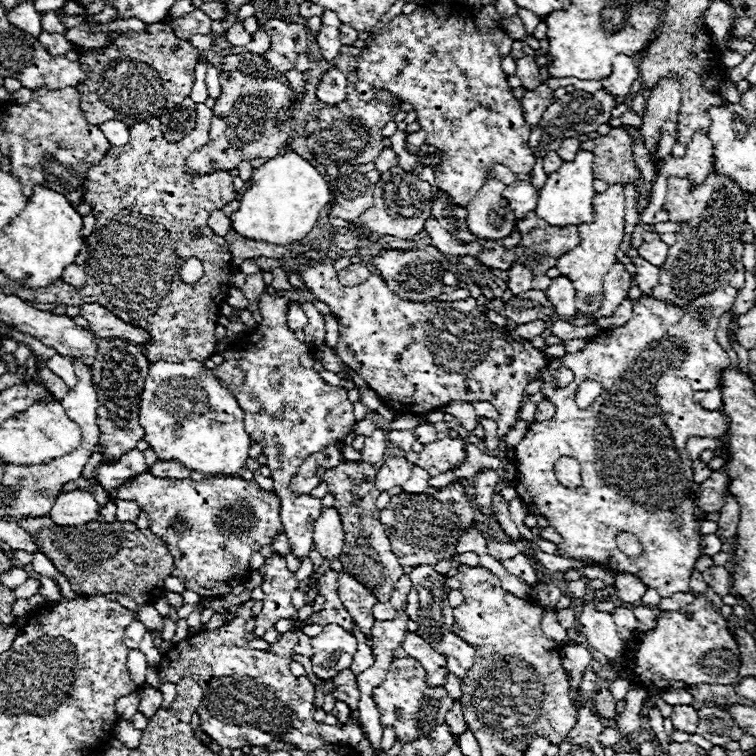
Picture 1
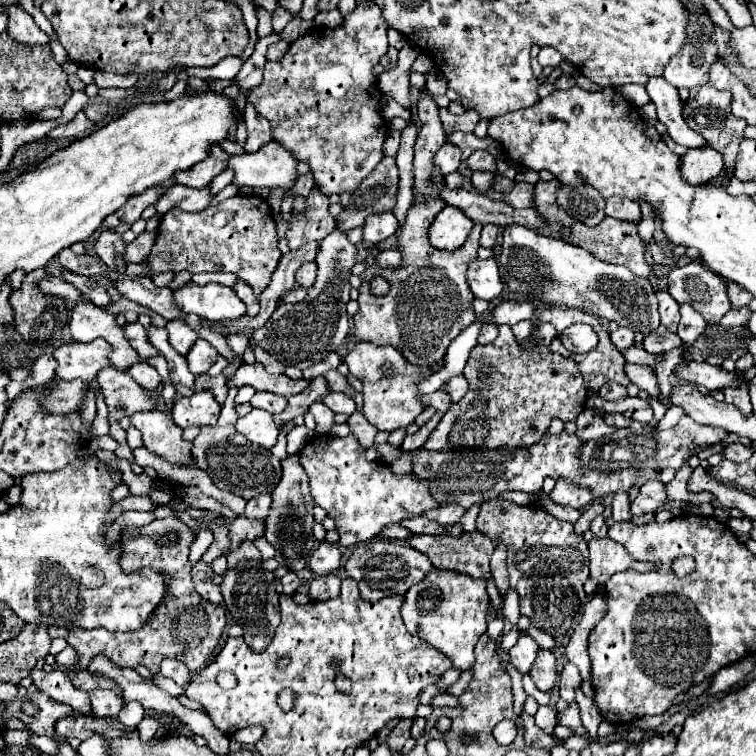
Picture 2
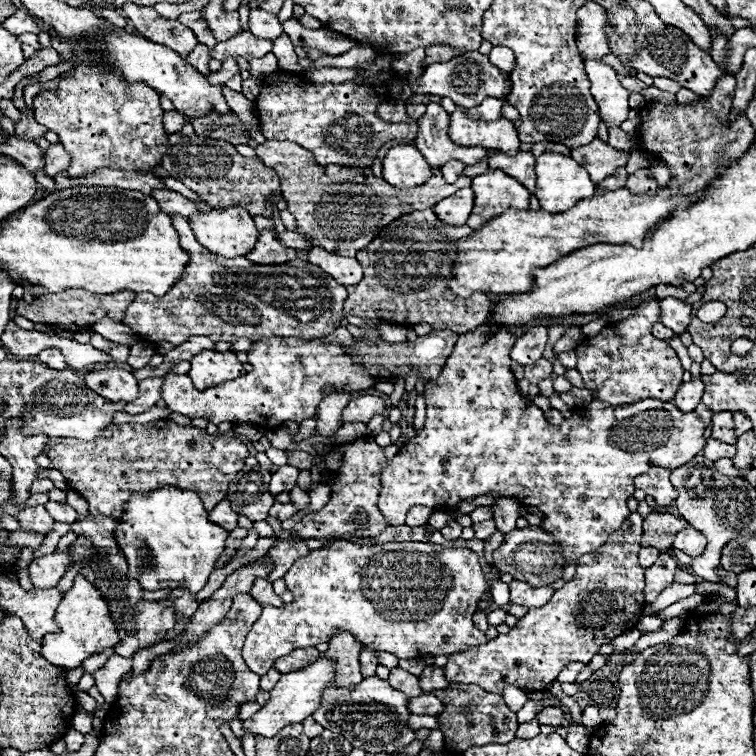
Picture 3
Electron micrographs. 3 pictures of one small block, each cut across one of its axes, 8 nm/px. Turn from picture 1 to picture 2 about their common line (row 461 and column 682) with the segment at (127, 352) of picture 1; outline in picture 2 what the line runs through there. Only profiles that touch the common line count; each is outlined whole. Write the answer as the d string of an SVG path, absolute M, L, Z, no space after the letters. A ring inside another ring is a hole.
M704 84L704 86L696 86L696 88L690 90L690 98L686 100L684 110L682 110L682 116L684 116L686 124L692 130L700 132L704 136L704 140L708 142L708 146L712 146L714 150L724 154L726 166L734 166L734 160L738 156L738 146L744 140L742 132L746 128L746 122L736 118L730 112L730 100L732 100L730 92L720 92L720 90L712 88L710 84Z

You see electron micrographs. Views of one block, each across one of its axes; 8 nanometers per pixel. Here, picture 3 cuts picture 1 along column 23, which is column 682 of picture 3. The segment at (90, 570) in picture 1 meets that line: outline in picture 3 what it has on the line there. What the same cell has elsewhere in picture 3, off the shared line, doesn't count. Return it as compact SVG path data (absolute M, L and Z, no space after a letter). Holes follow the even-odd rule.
M650 512L644 518L644 532L642 532L642 546L658 548L660 552L672 548L672 536L680 532L680 528L686 528L688 522L682 518L676 518L672 514L654 514Z

